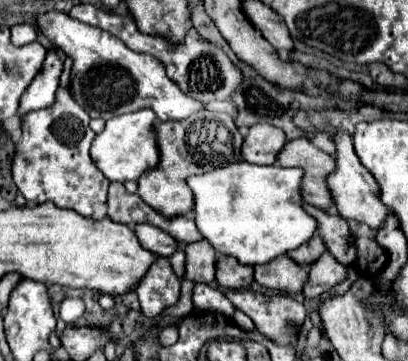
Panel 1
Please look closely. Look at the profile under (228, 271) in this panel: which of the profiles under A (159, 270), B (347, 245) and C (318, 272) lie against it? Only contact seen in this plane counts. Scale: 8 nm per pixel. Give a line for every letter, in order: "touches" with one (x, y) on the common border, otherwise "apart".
A: apart
B: apart
C: apart

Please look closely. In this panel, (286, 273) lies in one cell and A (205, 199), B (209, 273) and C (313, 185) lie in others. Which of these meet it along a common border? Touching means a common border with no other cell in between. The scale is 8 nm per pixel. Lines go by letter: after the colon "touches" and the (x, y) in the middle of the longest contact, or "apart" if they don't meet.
A: touches (270, 259)
B: apart
C: apart

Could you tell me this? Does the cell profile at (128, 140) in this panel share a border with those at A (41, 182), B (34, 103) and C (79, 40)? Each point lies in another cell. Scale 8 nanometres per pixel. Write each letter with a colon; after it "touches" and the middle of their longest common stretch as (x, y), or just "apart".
A: touches (93, 160)
B: apart
C: touches (135, 111)

